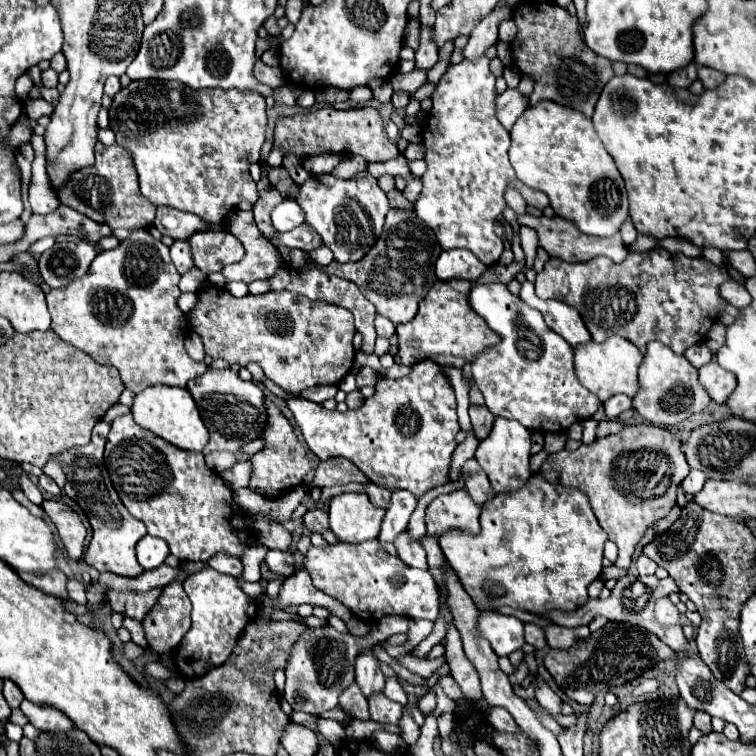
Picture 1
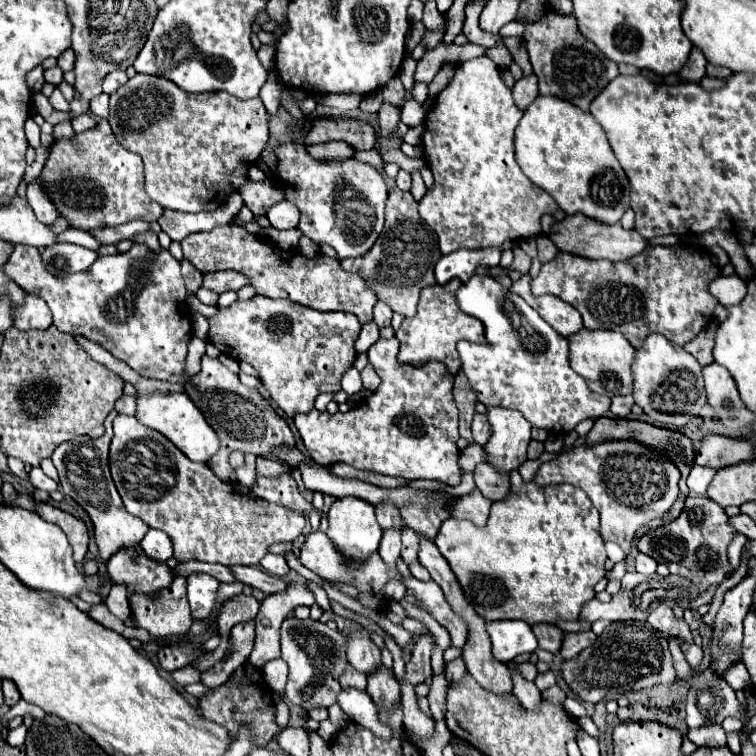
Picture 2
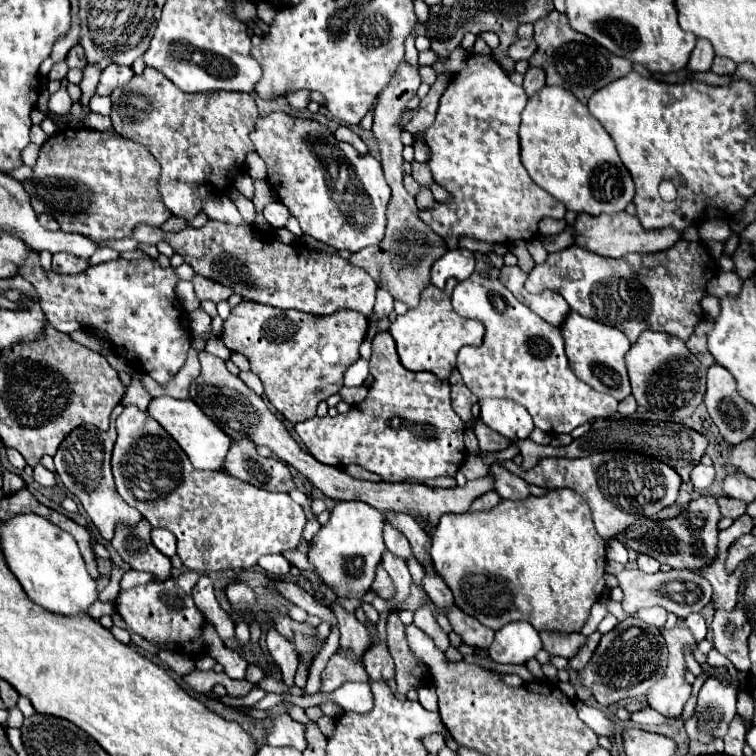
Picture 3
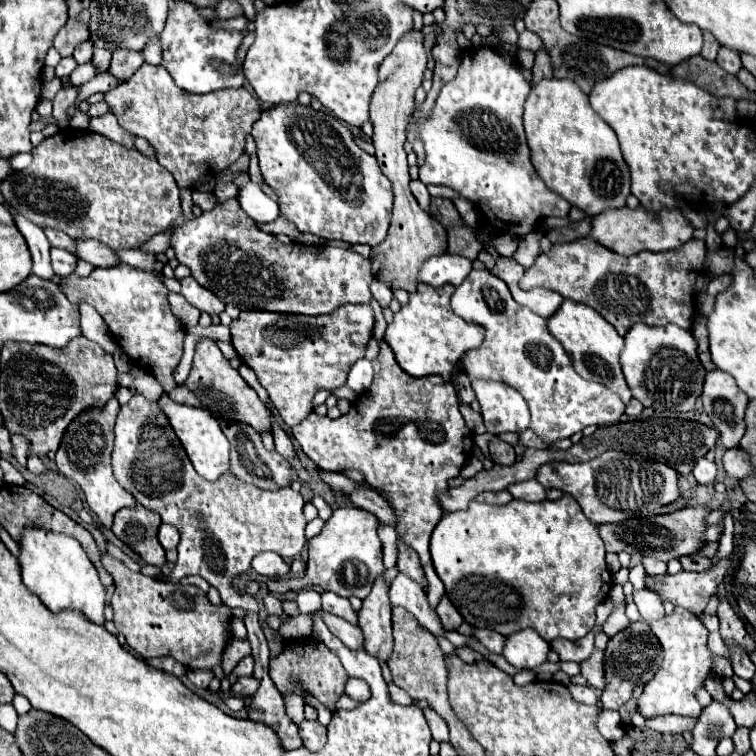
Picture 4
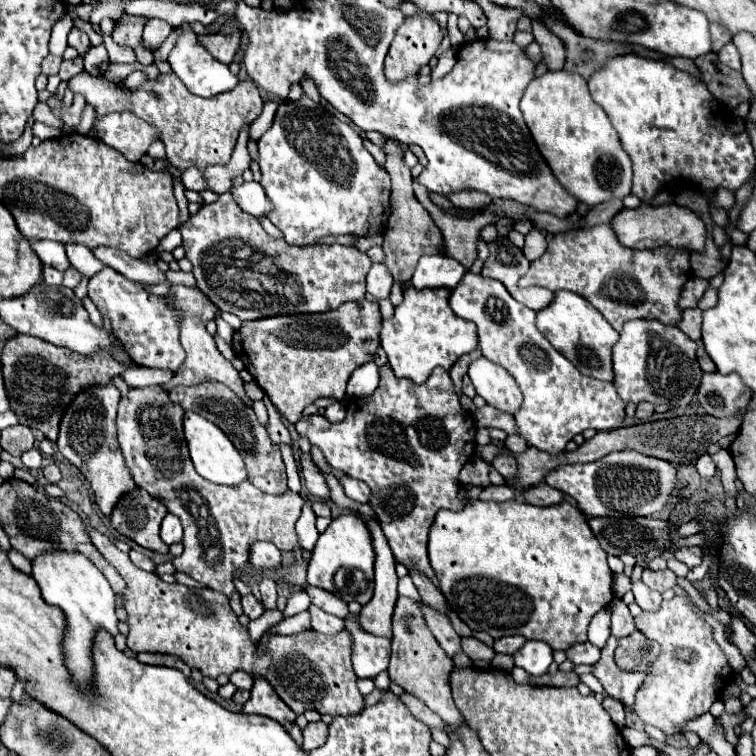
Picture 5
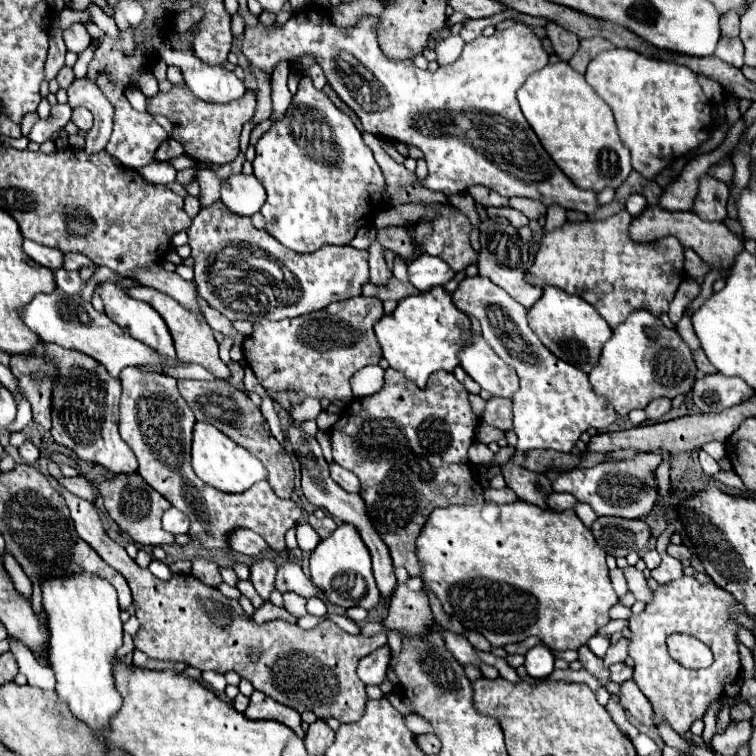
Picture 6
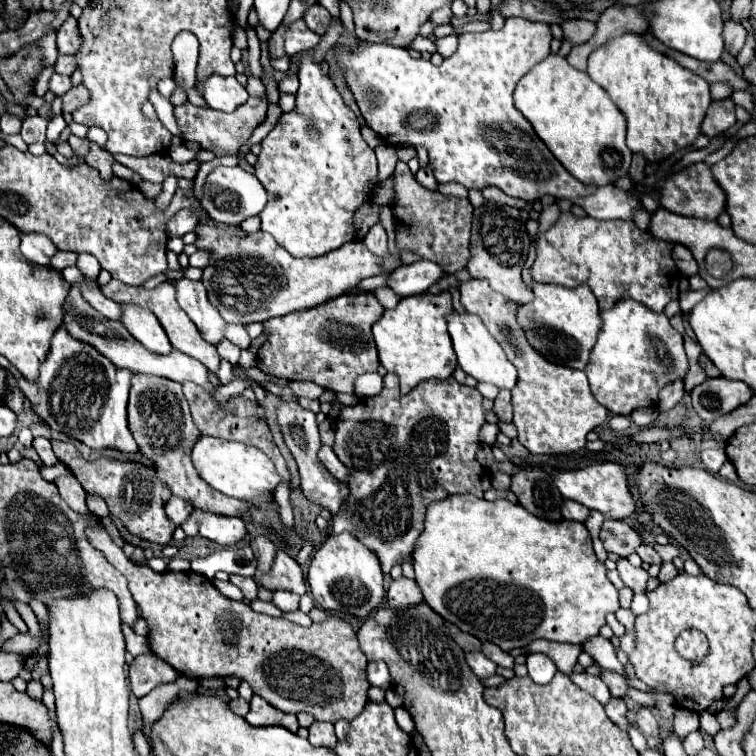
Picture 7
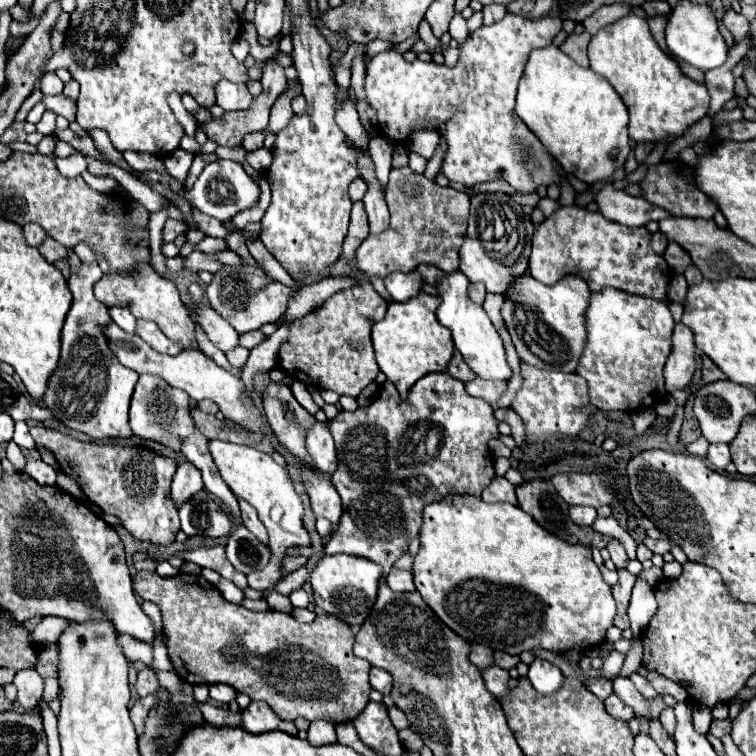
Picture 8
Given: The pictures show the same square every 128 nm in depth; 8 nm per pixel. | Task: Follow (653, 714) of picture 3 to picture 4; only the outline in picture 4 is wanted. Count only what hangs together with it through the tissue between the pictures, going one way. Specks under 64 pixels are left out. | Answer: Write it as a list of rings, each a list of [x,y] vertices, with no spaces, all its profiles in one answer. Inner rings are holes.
[[[660,716],[660,718],[646,720],[646,726],[660,734],[682,734],[692,726],[696,726],[696,720],[686,716]]]

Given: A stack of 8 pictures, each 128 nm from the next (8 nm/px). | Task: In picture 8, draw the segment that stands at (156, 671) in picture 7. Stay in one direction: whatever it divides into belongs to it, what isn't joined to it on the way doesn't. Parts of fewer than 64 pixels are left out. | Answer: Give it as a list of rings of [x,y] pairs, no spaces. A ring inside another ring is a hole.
[[[144,668],[142,672],[138,672],[138,680],[136,680],[136,692],[138,692],[138,696],[148,696],[148,694],[152,694],[156,688],[160,688],[158,686],[158,678],[156,678],[156,674],[150,670],[150,668]]]

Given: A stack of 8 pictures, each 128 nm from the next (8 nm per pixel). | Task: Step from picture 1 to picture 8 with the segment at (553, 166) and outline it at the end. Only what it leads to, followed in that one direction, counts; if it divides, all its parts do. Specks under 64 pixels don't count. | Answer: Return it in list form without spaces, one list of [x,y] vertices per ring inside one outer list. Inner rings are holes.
[[[554,44],[530,54],[518,86],[516,114],[562,168],[586,184],[610,178],[628,158],[628,110],[620,94],[604,76],[578,66]]]

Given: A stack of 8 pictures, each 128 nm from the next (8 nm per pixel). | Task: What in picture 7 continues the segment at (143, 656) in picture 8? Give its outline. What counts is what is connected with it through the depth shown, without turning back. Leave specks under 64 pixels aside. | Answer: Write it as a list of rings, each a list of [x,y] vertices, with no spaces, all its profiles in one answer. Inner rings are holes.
[[[126,624],[121,626],[124,638],[126,638],[126,650],[136,658],[138,654],[146,654],[150,652],[150,644],[148,644],[148,638],[146,636],[138,636],[134,634],[134,630]]]

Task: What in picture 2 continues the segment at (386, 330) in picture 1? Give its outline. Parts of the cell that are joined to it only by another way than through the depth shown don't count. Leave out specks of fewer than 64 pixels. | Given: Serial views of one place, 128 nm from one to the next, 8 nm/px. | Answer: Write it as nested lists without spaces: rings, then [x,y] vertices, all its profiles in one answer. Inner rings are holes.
[[[376,302],[376,306],[374,306],[374,322],[380,326],[380,328],[384,328],[384,326],[388,326],[390,324],[390,320],[392,320],[392,308],[388,308],[388,304],[386,302]]]

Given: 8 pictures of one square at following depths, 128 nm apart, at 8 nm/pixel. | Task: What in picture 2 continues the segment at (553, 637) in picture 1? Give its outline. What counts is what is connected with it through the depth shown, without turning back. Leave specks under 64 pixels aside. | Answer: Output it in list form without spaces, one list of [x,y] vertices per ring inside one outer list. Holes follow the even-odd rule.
[[[586,630],[586,632],[578,632],[578,634],[566,634],[564,636],[564,644],[562,644],[562,650],[560,650],[560,656],[564,660],[572,660],[576,658],[584,648],[592,646],[592,642],[596,642],[596,634],[592,630]]]

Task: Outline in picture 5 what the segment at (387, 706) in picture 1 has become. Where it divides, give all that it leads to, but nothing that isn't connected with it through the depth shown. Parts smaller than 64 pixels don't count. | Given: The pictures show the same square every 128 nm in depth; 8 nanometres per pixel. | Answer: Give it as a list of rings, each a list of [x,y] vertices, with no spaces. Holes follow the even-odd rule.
[[[362,516],[360,518],[366,522],[370,536],[372,536],[372,544],[374,544],[374,552],[376,552],[376,562],[374,562],[374,572],[376,572],[376,588],[374,588],[374,596],[372,600],[362,606],[360,610],[360,626],[366,632],[372,632],[376,636],[386,636],[392,638],[392,610],[398,598],[398,576],[394,572],[396,560],[392,558],[392,550],[388,546],[388,540],[384,538],[384,532],[380,528],[380,524],[370,518],[370,516]]]

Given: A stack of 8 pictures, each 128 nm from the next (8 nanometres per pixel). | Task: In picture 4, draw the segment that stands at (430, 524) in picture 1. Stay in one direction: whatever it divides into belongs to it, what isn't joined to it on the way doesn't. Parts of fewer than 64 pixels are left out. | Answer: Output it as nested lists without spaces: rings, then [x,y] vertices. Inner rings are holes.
[[[502,490],[502,492],[484,492],[480,494],[482,502],[488,502],[488,504],[506,504],[508,500],[512,500],[512,494],[508,490]]]

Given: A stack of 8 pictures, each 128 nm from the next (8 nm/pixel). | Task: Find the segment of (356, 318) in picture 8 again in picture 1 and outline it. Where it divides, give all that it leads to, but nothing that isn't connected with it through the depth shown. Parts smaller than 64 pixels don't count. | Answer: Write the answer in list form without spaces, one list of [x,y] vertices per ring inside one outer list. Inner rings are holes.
[[[206,282],[198,292],[196,308],[188,314],[188,322],[192,330],[200,334],[206,354],[210,354],[212,358],[224,358],[230,364],[240,366],[256,362],[264,370],[264,374],[290,396],[298,396],[302,390],[318,384],[338,386],[340,380],[350,372],[356,356],[352,348],[352,338],[356,334],[352,314],[346,308],[324,302],[312,302],[292,292],[266,292],[260,296],[248,294],[244,298],[234,298],[224,288]]]

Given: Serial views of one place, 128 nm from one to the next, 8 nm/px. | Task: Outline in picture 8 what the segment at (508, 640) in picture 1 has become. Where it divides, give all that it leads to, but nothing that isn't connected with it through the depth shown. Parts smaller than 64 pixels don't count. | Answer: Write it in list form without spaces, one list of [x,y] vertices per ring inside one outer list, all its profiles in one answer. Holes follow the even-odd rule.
[[[536,658],[530,664],[528,680],[532,682],[534,690],[542,696],[554,696],[564,684],[564,676],[560,674],[560,670],[554,664],[550,664],[546,660],[540,660],[540,658]]]

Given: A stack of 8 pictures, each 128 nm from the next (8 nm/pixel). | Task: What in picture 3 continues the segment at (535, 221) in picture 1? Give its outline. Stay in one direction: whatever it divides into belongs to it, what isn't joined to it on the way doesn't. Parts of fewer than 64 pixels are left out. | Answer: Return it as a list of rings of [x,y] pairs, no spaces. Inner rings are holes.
[[[616,212],[616,214],[600,214],[600,216],[590,216],[590,214],[578,214],[574,222],[576,230],[576,244],[592,250],[600,256],[610,256],[610,258],[622,258],[628,252],[662,252],[670,246],[674,246],[676,240],[682,238],[680,230],[644,230],[640,226],[640,220],[636,216],[630,216],[626,212]]]

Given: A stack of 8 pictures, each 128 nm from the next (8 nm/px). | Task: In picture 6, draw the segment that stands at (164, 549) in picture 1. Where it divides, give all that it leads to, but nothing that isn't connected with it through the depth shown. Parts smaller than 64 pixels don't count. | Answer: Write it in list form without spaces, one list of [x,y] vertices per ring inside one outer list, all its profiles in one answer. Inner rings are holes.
[[[174,506],[168,508],[162,516],[162,526],[164,530],[168,530],[170,534],[186,534],[188,528],[190,528],[190,522],[188,522],[188,516],[184,512],[178,512]]]

